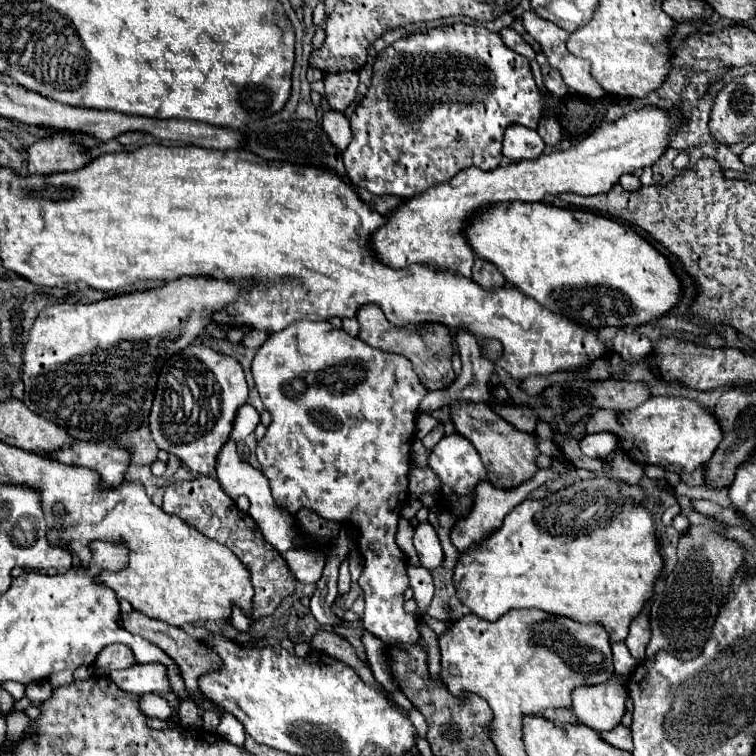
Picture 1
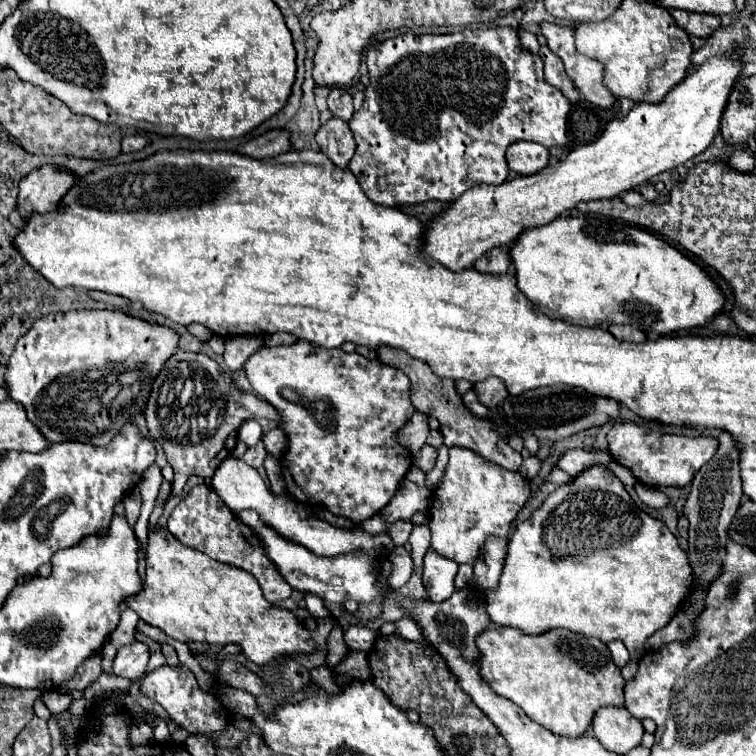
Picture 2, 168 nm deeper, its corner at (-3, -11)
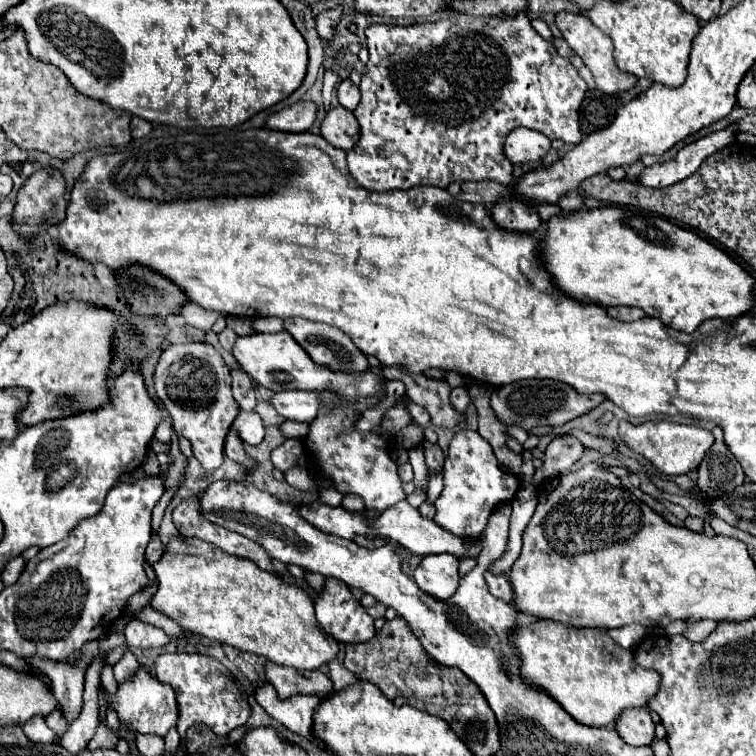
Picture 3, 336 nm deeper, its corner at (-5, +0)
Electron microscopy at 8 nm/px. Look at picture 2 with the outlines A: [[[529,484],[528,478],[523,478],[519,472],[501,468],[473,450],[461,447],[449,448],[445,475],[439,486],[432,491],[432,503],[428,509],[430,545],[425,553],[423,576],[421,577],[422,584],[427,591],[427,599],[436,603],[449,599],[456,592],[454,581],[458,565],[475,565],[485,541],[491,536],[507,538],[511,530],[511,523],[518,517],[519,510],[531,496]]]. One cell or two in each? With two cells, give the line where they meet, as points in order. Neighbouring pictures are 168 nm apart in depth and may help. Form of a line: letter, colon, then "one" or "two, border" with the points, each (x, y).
A: two, border (428, 549), (434, 550), (458, 564)

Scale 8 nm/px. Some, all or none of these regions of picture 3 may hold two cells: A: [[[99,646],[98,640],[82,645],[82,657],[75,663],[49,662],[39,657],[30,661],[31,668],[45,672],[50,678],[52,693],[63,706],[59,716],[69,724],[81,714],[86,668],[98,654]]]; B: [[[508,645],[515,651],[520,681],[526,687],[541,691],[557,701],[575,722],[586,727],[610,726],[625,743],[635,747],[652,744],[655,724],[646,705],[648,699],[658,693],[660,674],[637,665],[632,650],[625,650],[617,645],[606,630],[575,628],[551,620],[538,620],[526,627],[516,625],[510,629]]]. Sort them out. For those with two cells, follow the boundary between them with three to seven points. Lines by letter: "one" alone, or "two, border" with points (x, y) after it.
A: one
B: two, border (645, 708), (629, 707), (625, 709), (614, 721), (614, 727)

